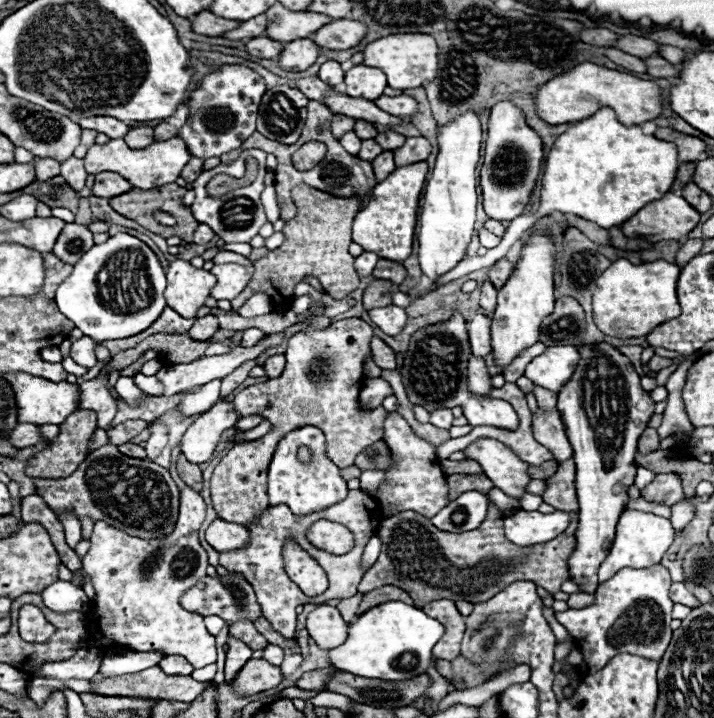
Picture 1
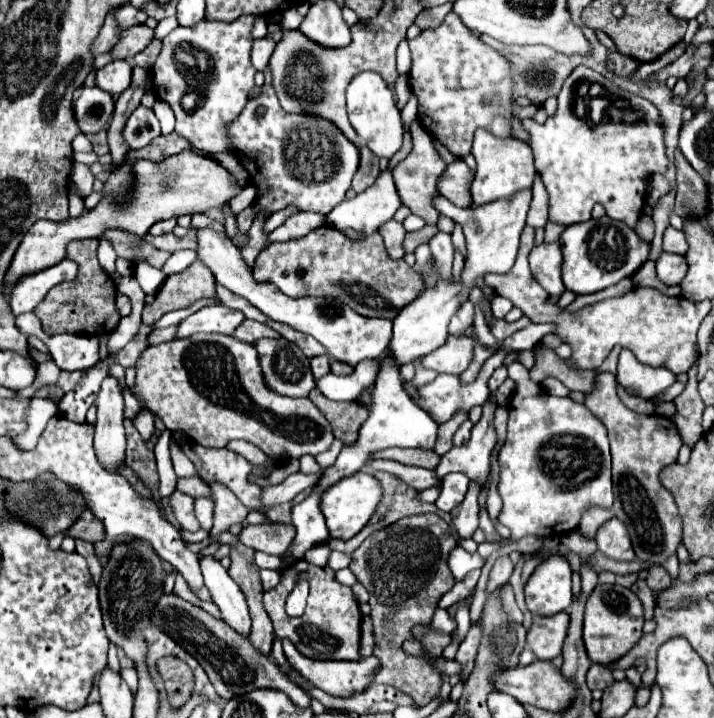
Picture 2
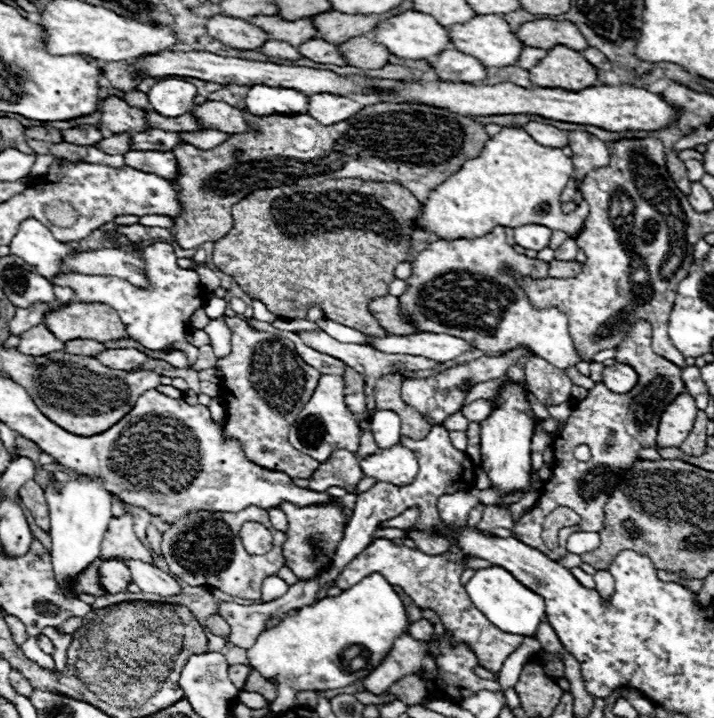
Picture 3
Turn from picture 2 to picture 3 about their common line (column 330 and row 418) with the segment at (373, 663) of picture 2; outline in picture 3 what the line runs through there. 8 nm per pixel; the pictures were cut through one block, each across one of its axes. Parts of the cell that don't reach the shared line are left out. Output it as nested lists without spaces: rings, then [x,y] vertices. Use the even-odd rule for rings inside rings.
[[[682,392],[682,396],[676,396],[672,404],[666,406],[666,412],[662,412],[658,438],[656,438],[658,446],[662,448],[680,446],[694,426],[696,412],[698,412],[696,400],[688,392]]]

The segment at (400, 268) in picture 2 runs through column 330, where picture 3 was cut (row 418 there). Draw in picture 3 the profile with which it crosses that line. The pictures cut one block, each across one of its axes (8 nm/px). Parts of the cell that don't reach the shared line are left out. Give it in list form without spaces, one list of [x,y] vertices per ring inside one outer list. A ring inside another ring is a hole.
[[[224,316],[224,322],[232,334],[232,352],[216,362],[224,374],[222,390],[232,394],[220,396],[228,412],[224,436],[238,440],[246,458],[262,468],[286,472],[290,478],[310,478],[320,462],[292,448],[288,430],[314,394],[320,372],[298,356],[294,342],[288,338],[260,332],[238,316]]]

